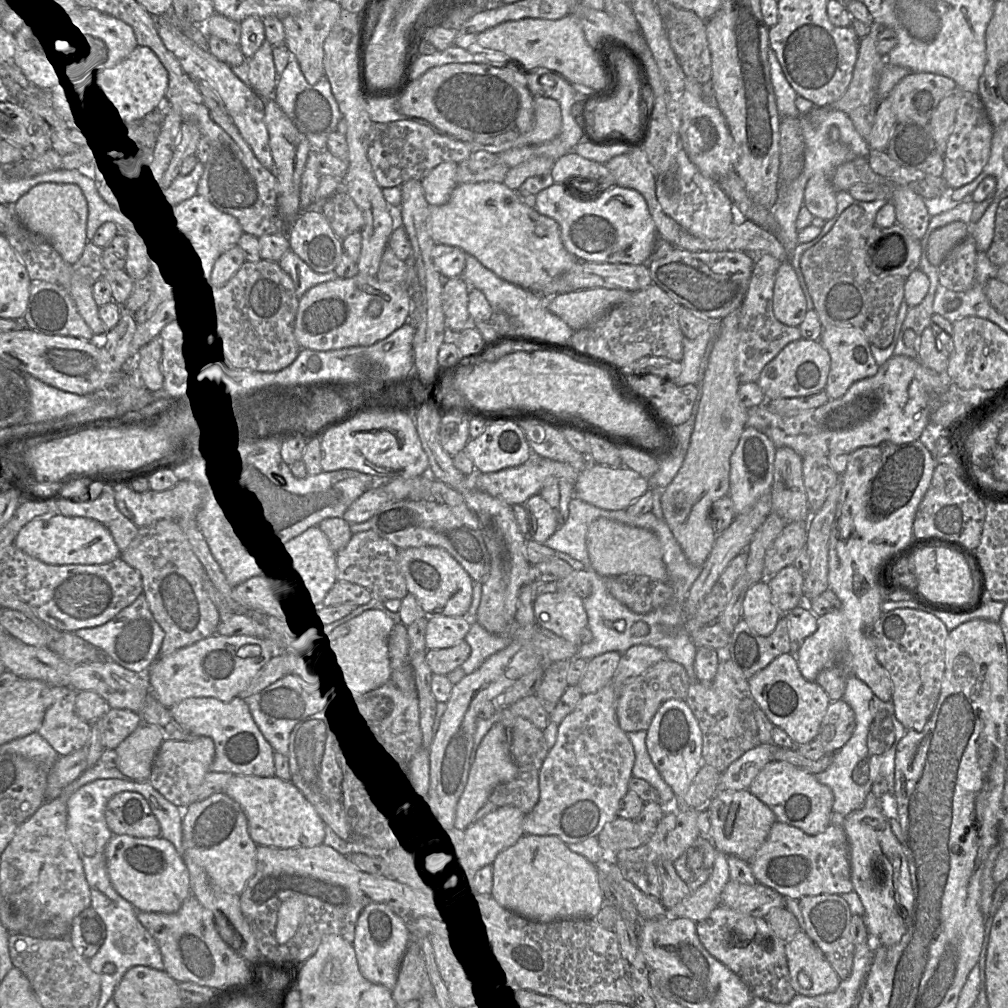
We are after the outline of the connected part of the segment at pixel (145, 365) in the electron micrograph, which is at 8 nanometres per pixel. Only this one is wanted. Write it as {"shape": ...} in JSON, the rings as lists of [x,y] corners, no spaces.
{"shape":[[[157,336],[143,346],[137,355],[137,368],[147,389],[157,391],[163,388],[163,375],[160,370],[162,339]]]}

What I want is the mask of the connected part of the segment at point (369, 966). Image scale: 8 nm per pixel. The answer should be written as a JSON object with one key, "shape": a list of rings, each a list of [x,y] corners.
{"shape":[[[371,903],[361,912],[355,930],[355,949],[361,974],[370,982],[383,985],[393,991],[398,979],[402,959],[411,942],[403,920],[383,903]]]}

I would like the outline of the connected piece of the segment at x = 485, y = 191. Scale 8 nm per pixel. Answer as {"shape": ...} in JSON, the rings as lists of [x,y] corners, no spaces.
{"shape":[[[500,182],[458,184],[447,203],[429,207],[427,229],[436,244],[460,248],[474,256],[498,277],[532,292],[537,292],[579,261],[565,248],[559,224],[540,214],[535,208],[520,202],[516,192]]]}

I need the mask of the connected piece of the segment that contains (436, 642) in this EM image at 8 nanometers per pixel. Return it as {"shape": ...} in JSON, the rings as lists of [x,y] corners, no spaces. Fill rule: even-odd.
{"shape":[[[440,614],[428,616],[425,635],[426,649],[450,648],[465,639],[470,622],[463,616],[450,617]]]}

